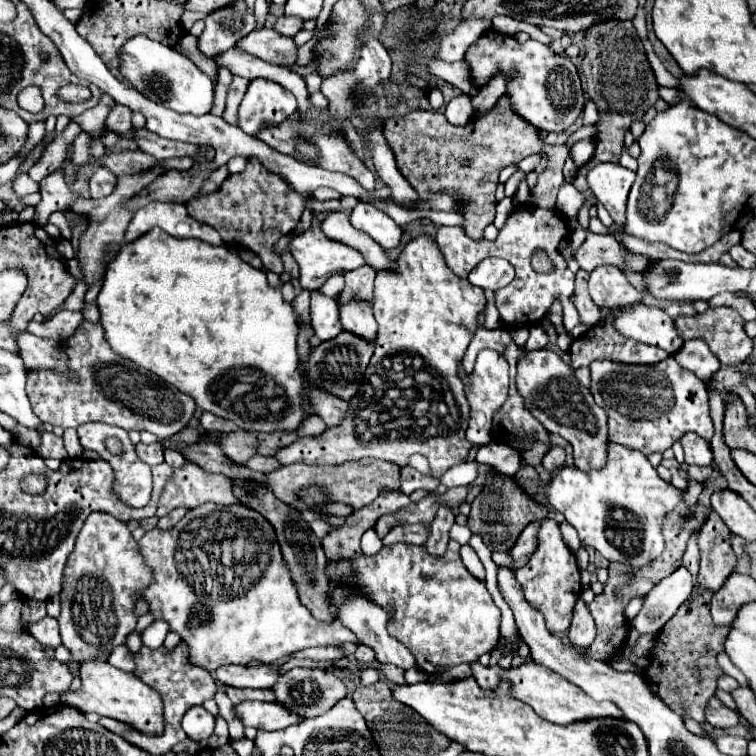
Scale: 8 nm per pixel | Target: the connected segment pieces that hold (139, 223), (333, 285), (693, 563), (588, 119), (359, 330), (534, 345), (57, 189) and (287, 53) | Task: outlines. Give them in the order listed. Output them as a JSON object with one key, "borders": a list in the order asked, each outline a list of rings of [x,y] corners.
{"borders":[[[[150,201],[146,207],[136,211],[134,219],[126,229],[126,241],[138,239],[142,233],[148,233],[156,225],[166,233],[170,233],[172,237],[194,237],[210,245],[222,245],[222,239],[216,233],[216,229],[188,215],[184,203],[170,203],[170,201],[166,203]]],[[[332,275],[322,287],[320,287],[320,291],[324,291],[328,297],[338,297],[338,293],[344,289],[344,277],[342,275]]],[[[692,533],[692,537],[688,539],[684,557],[682,557],[682,565],[684,565],[686,569],[690,569],[694,577],[696,577],[696,573],[698,573],[698,559],[700,559],[700,555],[698,555],[698,545],[696,545],[696,533]]],[[[588,99],[586,105],[584,105],[582,121],[584,121],[584,125],[590,125],[590,123],[596,123],[598,121],[598,109],[596,109],[596,105],[594,105],[592,99]]],[[[352,299],[352,301],[338,303],[338,315],[346,331],[354,331],[356,335],[368,341],[376,339],[376,319],[372,315],[368,301]]],[[[534,325],[534,327],[530,329],[530,339],[526,341],[526,349],[528,349],[528,351],[536,351],[536,349],[546,347],[546,345],[548,345],[548,337],[546,337],[544,329],[542,329],[540,325]]],[[[62,167],[40,181],[40,195],[42,195],[42,199],[36,205],[34,223],[42,225],[42,227],[48,223],[48,215],[50,213],[54,213],[54,211],[68,211],[70,205],[80,199],[78,193],[74,193],[74,191],[70,191],[66,187],[64,169]]],[[[256,29],[236,43],[238,49],[252,53],[272,65],[292,65],[296,61],[296,45],[290,37],[276,33],[274,29]]]]}

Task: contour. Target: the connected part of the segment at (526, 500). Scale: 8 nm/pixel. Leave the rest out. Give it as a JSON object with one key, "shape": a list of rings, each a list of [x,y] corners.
{"shape":[[[488,471],[486,473],[486,483],[482,485],[482,491],[478,497],[472,501],[472,511],[468,515],[468,527],[472,533],[480,533],[486,545],[492,551],[510,551],[524,527],[536,519],[544,519],[548,515],[546,505],[534,501],[518,483],[514,477]]]}

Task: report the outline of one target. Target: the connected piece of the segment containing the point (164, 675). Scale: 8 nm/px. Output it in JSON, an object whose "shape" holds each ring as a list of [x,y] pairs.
{"shape":[[[180,641],[172,651],[166,649],[164,645],[158,649],[150,649],[150,647],[142,647],[136,655],[134,655],[134,675],[138,675],[138,679],[142,679],[146,685],[150,685],[154,691],[158,691],[162,695],[164,701],[164,733],[162,735],[144,735],[140,731],[136,731],[134,727],[112,719],[112,717],[102,717],[100,725],[104,725],[106,729],[112,729],[112,733],[118,733],[120,737],[124,737],[128,743],[152,753],[152,755],[162,755],[168,753],[176,743],[184,741],[188,735],[182,729],[182,715],[186,713],[188,707],[192,705],[202,705],[206,699],[212,699],[216,693],[216,681],[212,679],[212,675],[208,671],[204,671],[198,665],[190,663],[190,647]]]}

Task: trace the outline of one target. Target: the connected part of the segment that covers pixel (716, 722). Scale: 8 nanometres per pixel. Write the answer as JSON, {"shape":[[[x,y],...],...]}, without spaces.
{"shape":[[[712,697],[712,703],[706,709],[706,721],[716,729],[728,729],[738,725],[738,713],[722,705],[716,697]]]}

